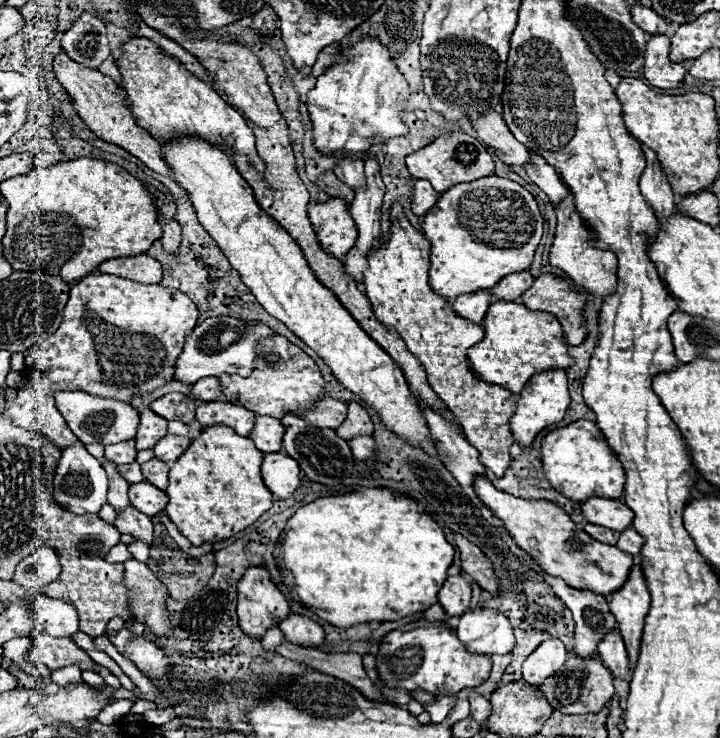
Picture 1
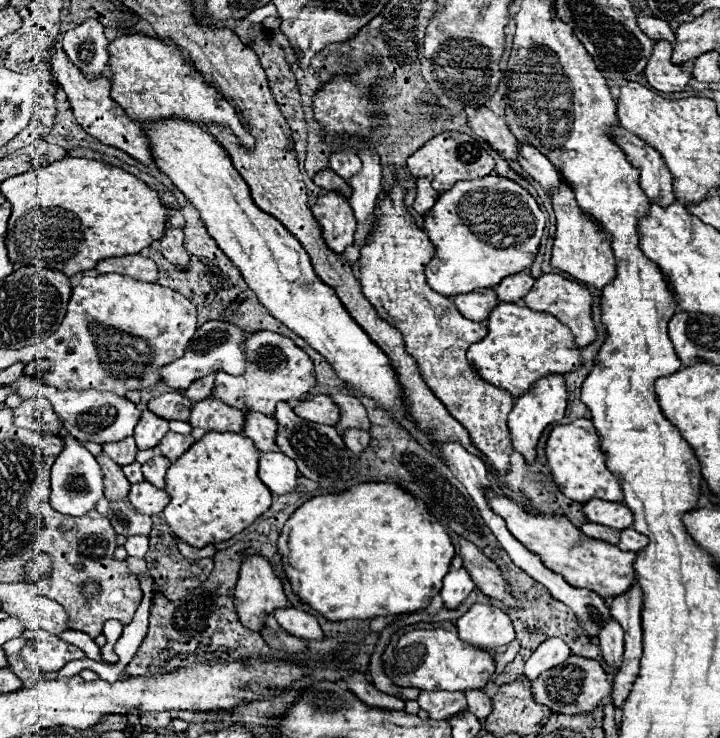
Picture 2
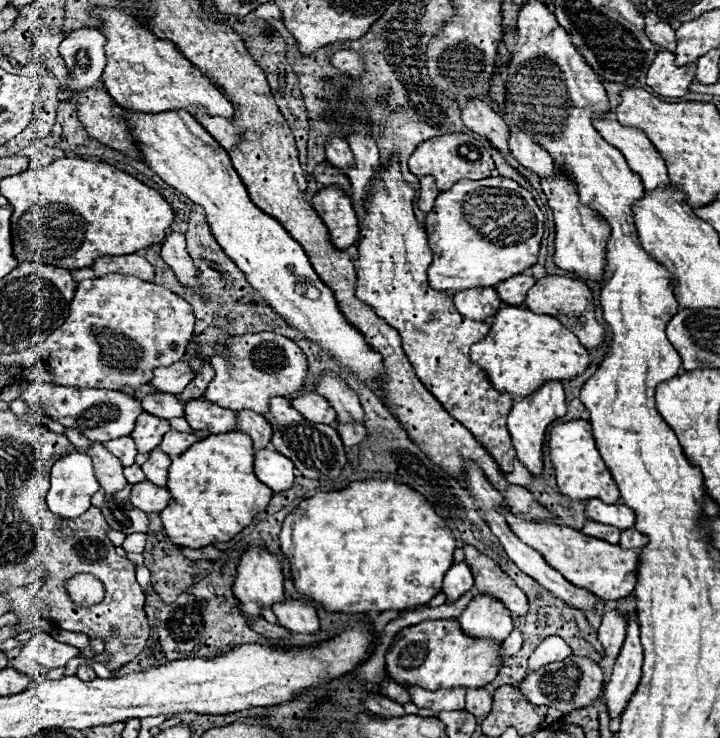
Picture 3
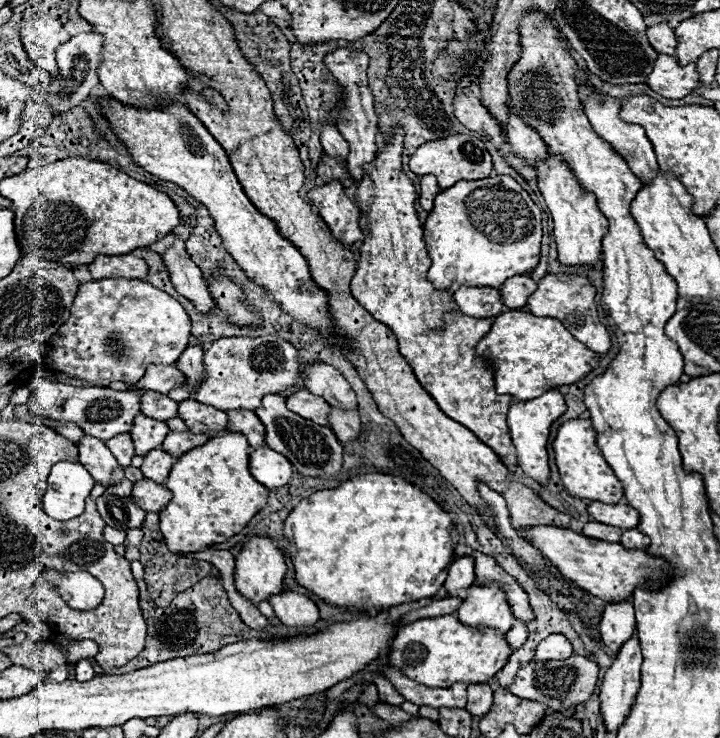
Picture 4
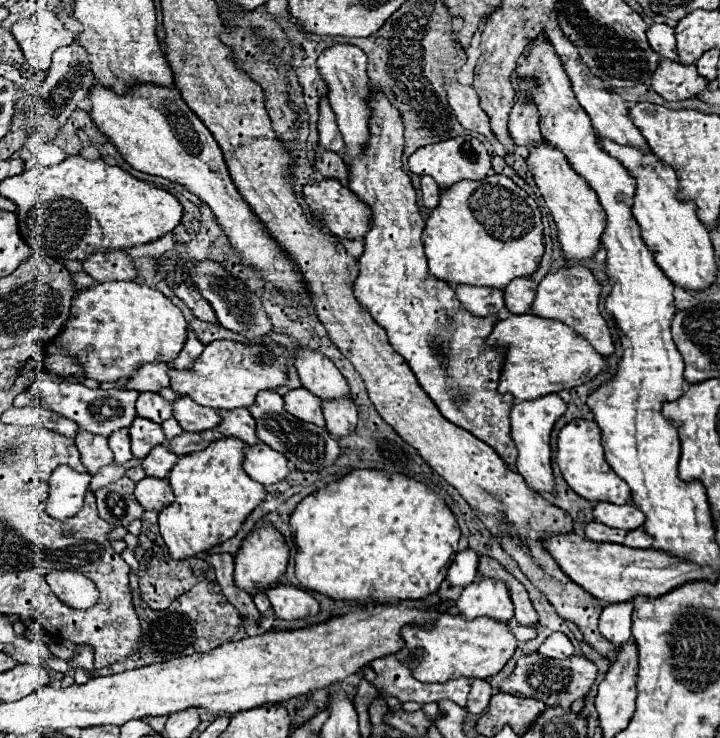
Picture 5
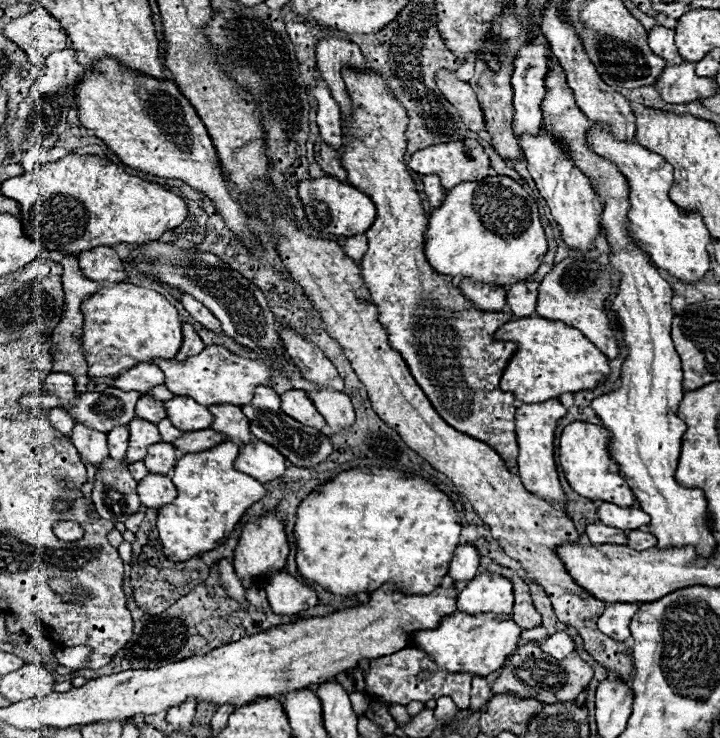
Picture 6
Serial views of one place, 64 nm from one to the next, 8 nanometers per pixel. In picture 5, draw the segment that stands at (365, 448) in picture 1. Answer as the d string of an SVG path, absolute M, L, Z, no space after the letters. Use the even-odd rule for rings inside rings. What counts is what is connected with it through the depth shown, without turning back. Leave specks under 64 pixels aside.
M322 400L322 410L324 410L324 418L326 418L326 430L336 436L348 436L352 434L352 430L356 430L356 422L358 422L358 412L356 412L356 404L352 400Z

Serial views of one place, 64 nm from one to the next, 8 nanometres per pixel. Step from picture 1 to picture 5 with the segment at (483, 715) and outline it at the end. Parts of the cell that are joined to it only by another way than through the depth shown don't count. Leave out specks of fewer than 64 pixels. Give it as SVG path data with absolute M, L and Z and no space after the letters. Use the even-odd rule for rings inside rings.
M474 680L472 686L470 686L466 710L468 710L470 714L484 714L486 708L488 708L488 704L490 704L492 694L494 694L494 690L492 690L492 686L490 686L486 680L484 680L484 682Z

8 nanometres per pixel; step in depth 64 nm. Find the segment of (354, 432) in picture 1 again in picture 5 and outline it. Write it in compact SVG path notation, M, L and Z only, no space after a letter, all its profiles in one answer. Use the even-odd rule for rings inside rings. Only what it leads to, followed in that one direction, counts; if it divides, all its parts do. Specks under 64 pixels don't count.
M308 348L296 350L296 368L302 380L302 386L310 390L314 396L322 400L332 400L332 398L348 398L348 382L340 374L340 370L322 354L312 352Z

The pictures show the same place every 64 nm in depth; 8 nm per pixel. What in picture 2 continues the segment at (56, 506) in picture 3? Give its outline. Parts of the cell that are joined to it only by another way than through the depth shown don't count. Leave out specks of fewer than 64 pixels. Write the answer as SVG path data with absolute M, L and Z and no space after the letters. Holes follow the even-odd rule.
M62 428L60 434L64 438L64 450L60 452L60 456L56 458L56 462L52 466L50 504L54 510L58 510L62 514L84 516L96 508L96 502L100 498L104 498L102 470L100 470L100 464L96 462L96 458L76 438L72 438L72 435L65 428Z

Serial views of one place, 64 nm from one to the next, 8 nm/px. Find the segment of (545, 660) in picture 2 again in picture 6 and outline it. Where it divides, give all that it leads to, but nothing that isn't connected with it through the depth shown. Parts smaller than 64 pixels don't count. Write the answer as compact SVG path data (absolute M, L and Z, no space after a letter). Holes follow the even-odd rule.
M556 632L556 634L548 636L548 638L540 644L540 648L542 648L542 652L546 652L546 654L558 658L558 660L562 660L562 658L566 658L570 652L574 652L574 642L572 642L572 638L570 638L566 632Z

